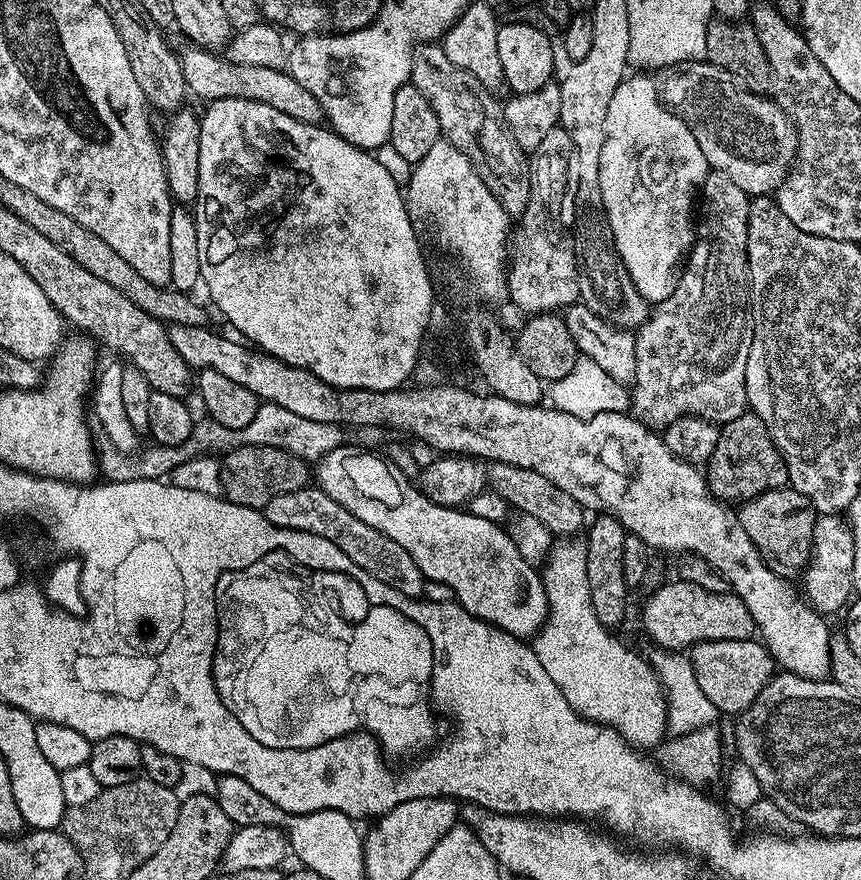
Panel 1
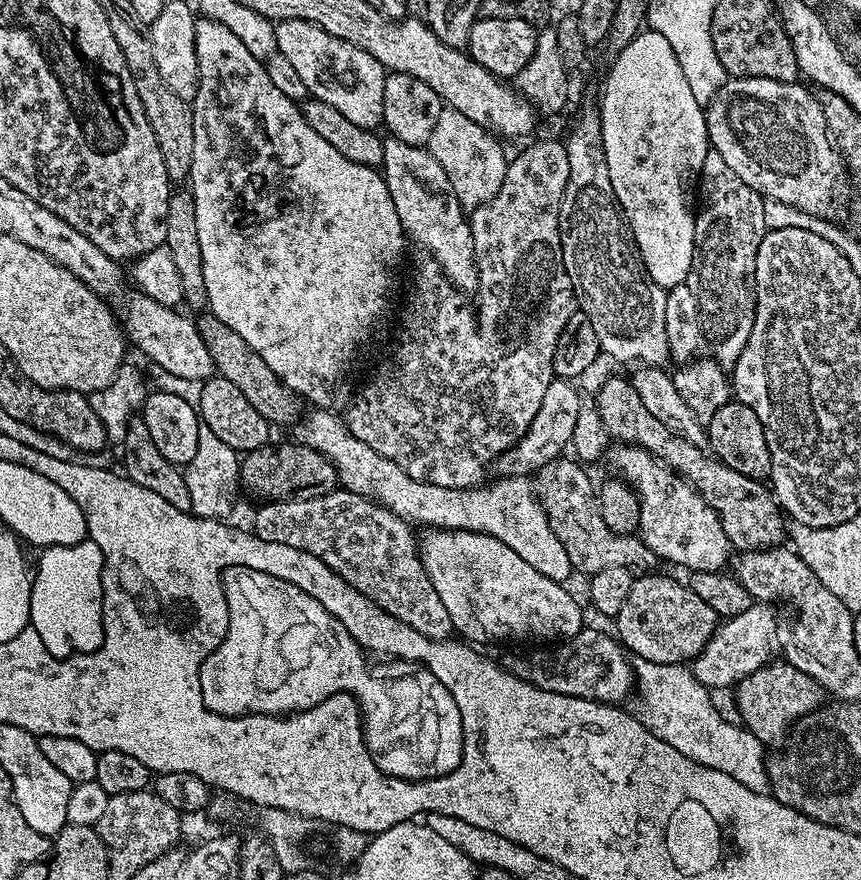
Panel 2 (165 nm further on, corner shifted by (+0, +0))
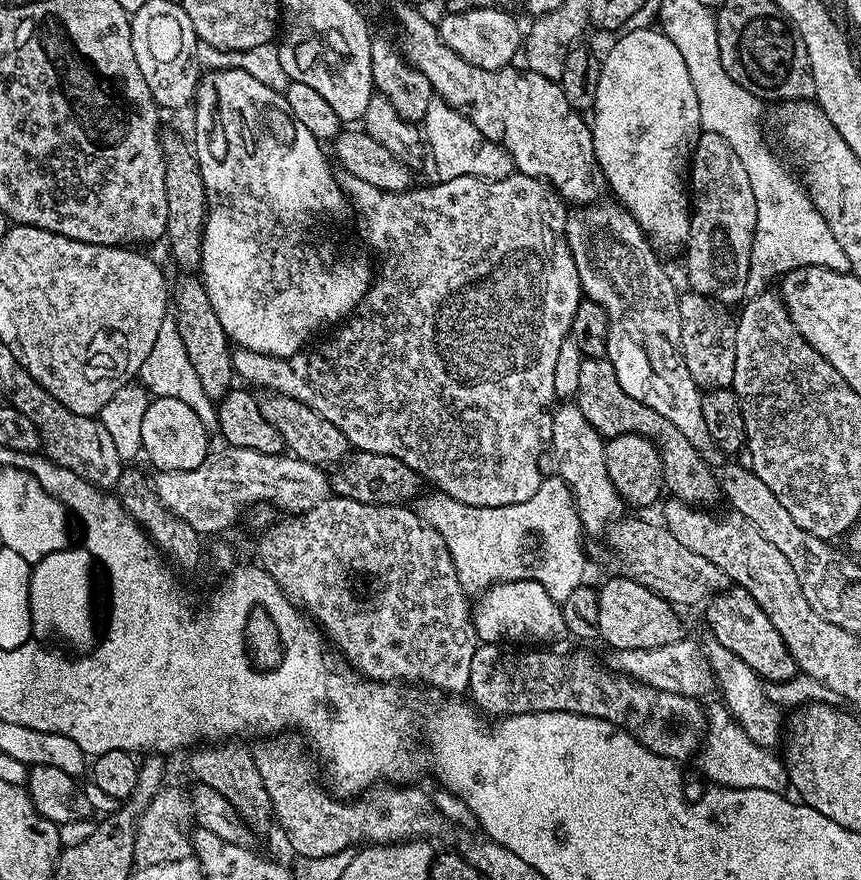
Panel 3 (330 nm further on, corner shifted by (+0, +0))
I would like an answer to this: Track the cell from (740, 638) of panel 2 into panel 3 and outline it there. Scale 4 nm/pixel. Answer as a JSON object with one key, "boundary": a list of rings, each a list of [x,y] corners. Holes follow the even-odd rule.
{"boundary":[[[681,638],[666,646],[658,646],[650,650],[618,648],[611,655],[612,657],[606,661],[607,667],[611,671],[637,680],[640,684],[648,684],[659,692],[704,698],[704,695],[711,688],[713,691],[714,677],[711,668],[708,666],[705,653],[699,643],[695,644],[694,641],[687,640],[687,638]]]}

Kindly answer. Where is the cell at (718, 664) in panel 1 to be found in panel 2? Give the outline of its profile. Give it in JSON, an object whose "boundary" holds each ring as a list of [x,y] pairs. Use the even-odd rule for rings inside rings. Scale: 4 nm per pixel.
{"boundary":[[[787,662],[776,663],[763,664],[761,668],[754,670],[754,674],[742,678],[734,688],[741,725],[765,746],[783,745],[790,726],[804,718],[807,712],[815,713],[826,700],[824,687],[814,678],[802,674],[802,670]]]}

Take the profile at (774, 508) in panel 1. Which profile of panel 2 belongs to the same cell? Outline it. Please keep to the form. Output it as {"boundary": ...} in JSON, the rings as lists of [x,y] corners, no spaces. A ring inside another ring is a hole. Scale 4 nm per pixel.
{"boundary":[[[610,377],[597,390],[594,407],[609,437],[616,436],[612,438],[645,448],[652,457],[672,471],[679,472],[689,484],[696,487],[700,497],[718,514],[722,530],[732,543],[733,549],[754,552],[758,548],[774,548],[785,543],[786,516],[776,503],[776,497],[770,491],[769,485],[754,478],[746,478],[746,474],[738,474],[738,470],[730,470],[730,466],[726,466],[707,451],[699,449],[677,433],[672,433],[666,426],[662,426],[662,423],[646,410],[631,379]]]}

